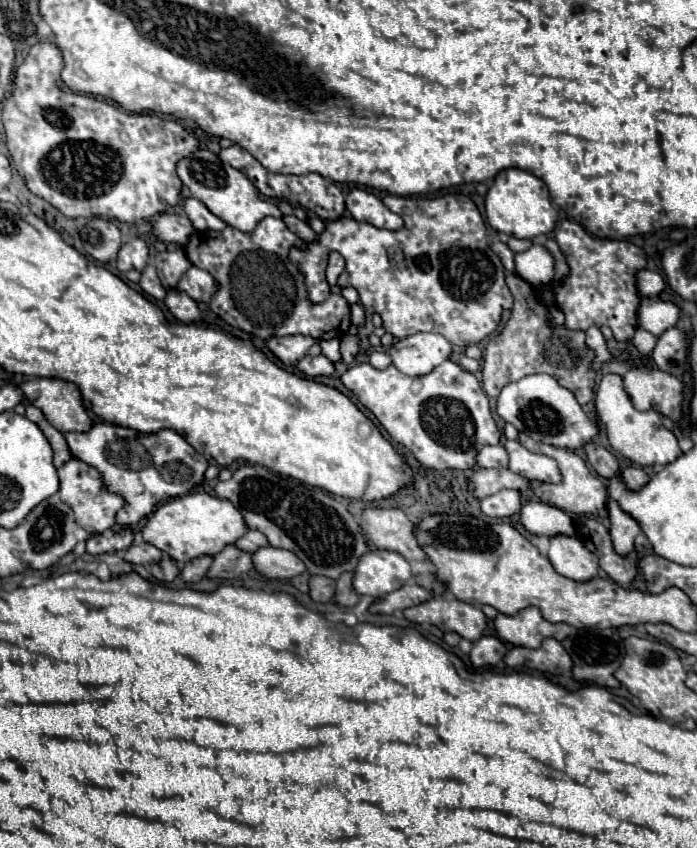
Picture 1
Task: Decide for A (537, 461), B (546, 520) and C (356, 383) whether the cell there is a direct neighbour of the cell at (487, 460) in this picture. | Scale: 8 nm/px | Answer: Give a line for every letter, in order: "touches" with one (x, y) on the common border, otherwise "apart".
A: touches (508, 455)
B: apart
C: touches (481, 449)

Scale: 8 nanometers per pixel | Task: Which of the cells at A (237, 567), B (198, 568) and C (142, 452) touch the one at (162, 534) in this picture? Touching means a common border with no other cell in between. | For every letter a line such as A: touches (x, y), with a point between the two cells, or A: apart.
A: touches (223, 548)
B: touches (197, 557)
C: touches (165, 502)

